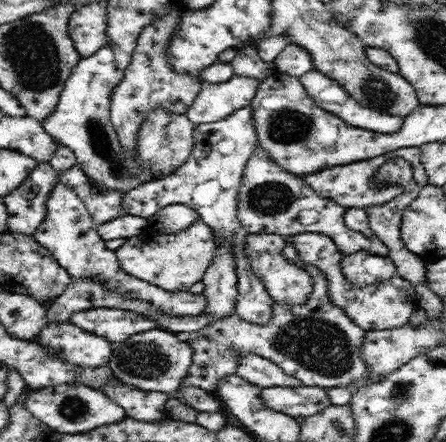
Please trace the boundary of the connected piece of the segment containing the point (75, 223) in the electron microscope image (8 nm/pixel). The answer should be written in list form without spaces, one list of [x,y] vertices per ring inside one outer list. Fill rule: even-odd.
[[[61,181],[51,190],[45,209],[47,209],[45,219],[33,236],[38,244],[43,245],[53,254],[53,257],[59,261],[63,268],[67,269],[72,277],[101,279],[109,289],[119,291],[119,293],[129,295],[129,297],[145,300],[156,310],[162,310],[162,312],[172,314],[172,316],[199,316],[199,314],[206,312],[208,304],[205,293],[169,292],[162,290],[153,283],[128,276],[122,270],[116,253],[106,248],[106,241],[100,236],[98,224],[92,218],[92,214],[88,212],[85,204],[71,188],[65,187]]]

